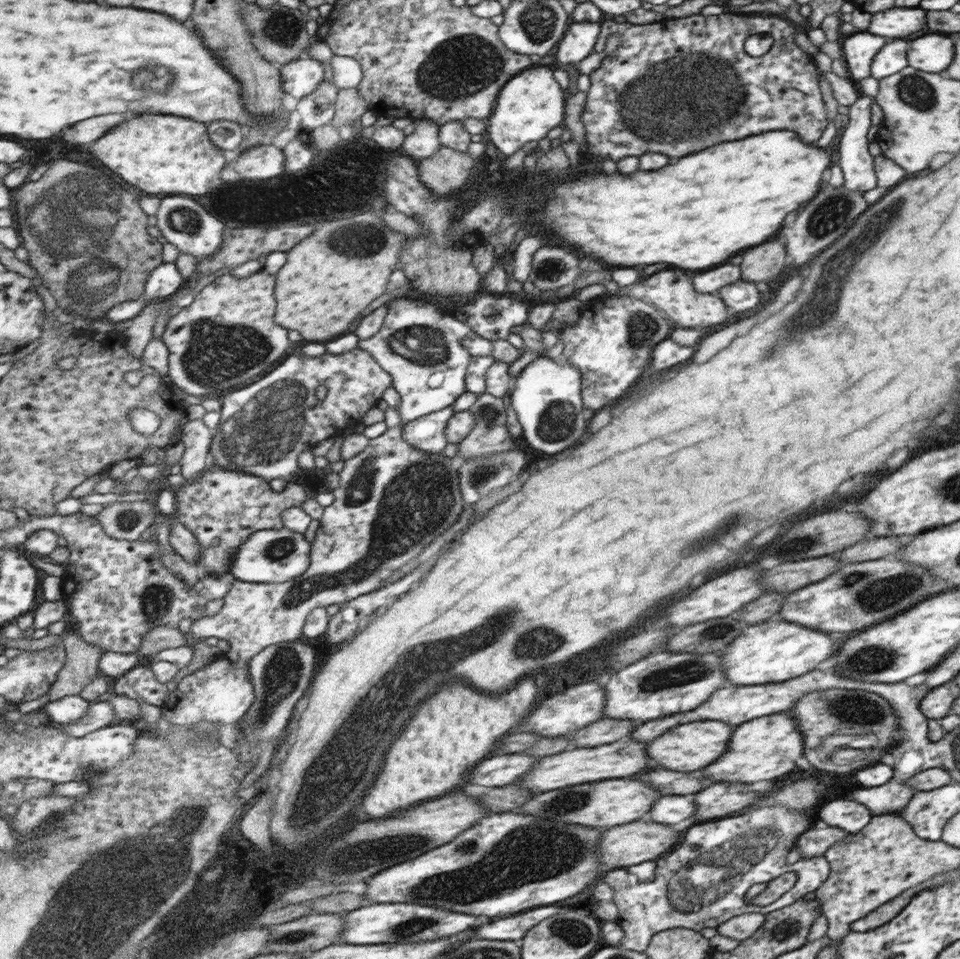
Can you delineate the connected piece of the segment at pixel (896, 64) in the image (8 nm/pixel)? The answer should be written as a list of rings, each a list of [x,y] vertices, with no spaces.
[[[891,40],[891,42],[887,42],[871,60],[871,78],[879,80],[905,69],[908,66],[908,60],[905,60],[907,48],[909,48],[909,44],[905,40]]]

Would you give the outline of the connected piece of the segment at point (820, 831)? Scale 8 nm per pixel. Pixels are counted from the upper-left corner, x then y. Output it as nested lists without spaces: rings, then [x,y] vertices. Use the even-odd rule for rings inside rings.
[[[814,824],[797,840],[796,850],[799,859],[809,859],[809,857],[829,854],[829,847],[837,844],[837,841],[851,838],[851,834],[839,828],[833,828],[822,824]]]

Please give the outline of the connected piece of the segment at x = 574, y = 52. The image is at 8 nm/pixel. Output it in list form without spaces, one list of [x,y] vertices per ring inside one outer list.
[[[573,22],[557,46],[555,60],[559,64],[574,64],[583,60],[591,50],[595,49],[600,34],[600,23]]]

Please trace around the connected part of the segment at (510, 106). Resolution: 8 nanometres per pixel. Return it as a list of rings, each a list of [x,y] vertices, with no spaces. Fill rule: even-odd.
[[[531,68],[525,74],[517,74],[505,90],[501,90],[501,102],[497,102],[497,110],[493,110],[492,117],[484,132],[495,148],[508,157],[519,150],[525,142],[545,138],[549,130],[564,128],[565,100],[569,98],[567,89],[561,89],[561,82],[557,82],[557,74],[547,68]]]

